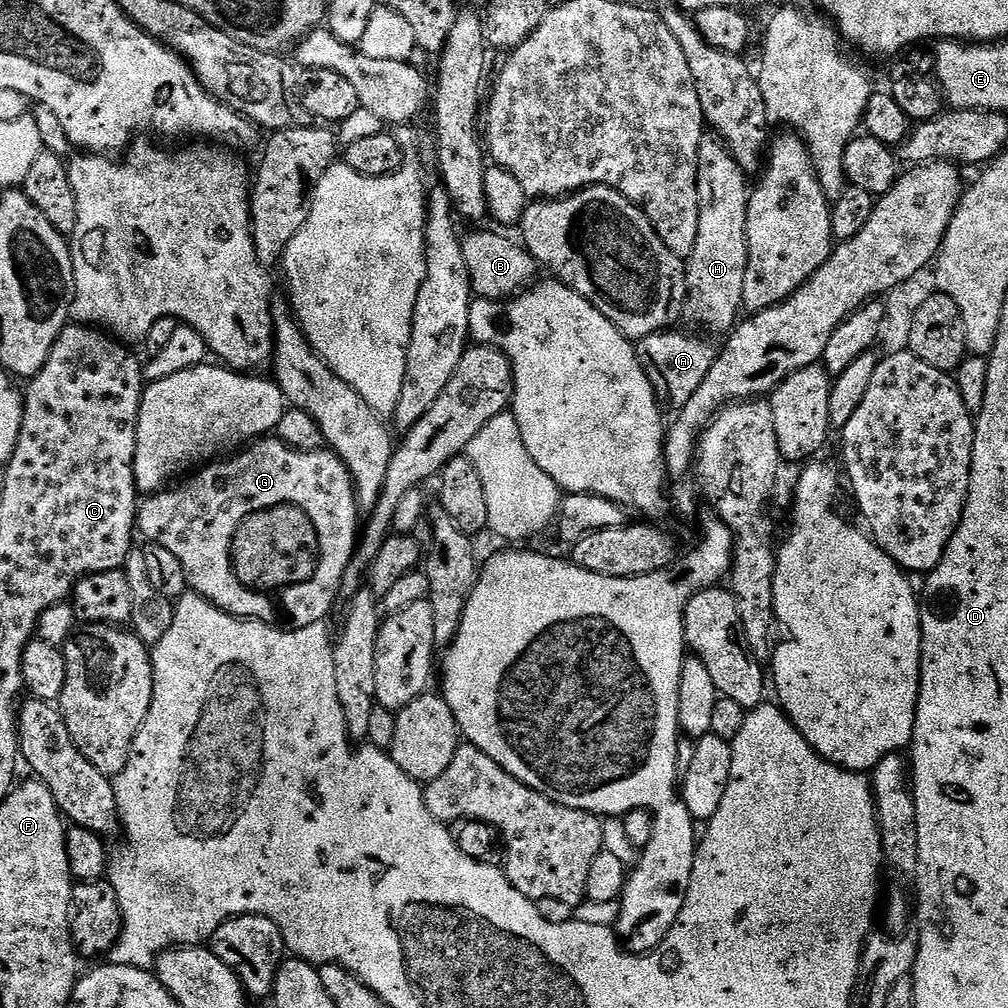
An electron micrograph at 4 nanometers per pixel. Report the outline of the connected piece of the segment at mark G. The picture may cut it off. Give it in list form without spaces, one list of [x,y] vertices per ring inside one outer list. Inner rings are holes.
[[[260,438],[245,448],[248,448],[245,452],[240,452],[229,460],[220,458],[193,471],[187,478],[181,479],[179,483],[167,490],[151,493],[145,499],[148,501],[145,504],[143,501],[139,505],[136,513],[136,527],[139,535],[145,536],[143,539],[147,543],[162,546],[165,550],[170,550],[170,554],[178,557],[178,562],[182,562],[182,570],[186,570],[189,589],[197,592],[202,598],[206,598],[215,608],[221,608],[222,611],[245,620],[261,620],[264,624],[283,626],[288,630],[309,628],[312,624],[321,623],[325,619],[323,616],[331,610],[332,603],[338,600],[340,585],[344,583],[344,572],[348,569],[352,554],[358,547],[358,524],[356,528],[358,494],[352,483],[352,473],[340,461],[340,457],[331,450],[299,452],[297,448],[291,448],[289,444],[283,444],[279,438]]]

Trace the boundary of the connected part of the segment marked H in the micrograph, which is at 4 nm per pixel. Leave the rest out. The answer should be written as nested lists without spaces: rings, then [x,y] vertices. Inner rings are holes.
[[[705,135],[698,150],[698,242],[694,242],[694,250],[686,258],[686,312],[708,332],[731,332],[738,323],[739,312],[742,312],[742,282],[746,278],[748,261],[748,180],[725,144],[720,143],[715,135]]]

